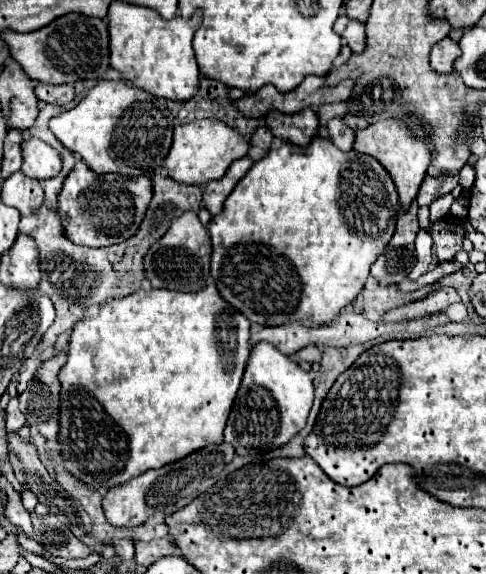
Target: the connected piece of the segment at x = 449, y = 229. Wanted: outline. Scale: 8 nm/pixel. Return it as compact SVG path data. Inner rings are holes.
M448 214L448 216L444 216L442 220L434 222L428 232L430 232L432 238L434 238L432 252L438 256L438 260L440 260L440 262L452 260L454 254L460 250L462 238L464 238L464 230L462 230L460 220Z

